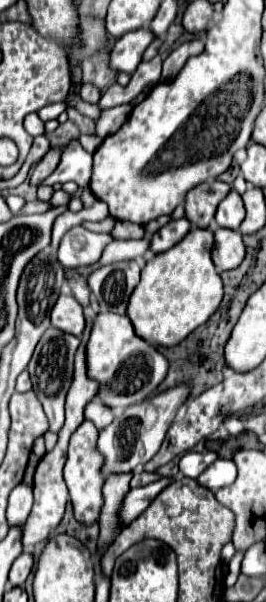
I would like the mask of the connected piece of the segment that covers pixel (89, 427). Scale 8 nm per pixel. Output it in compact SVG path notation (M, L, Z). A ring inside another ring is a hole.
M84 421L72 435L70 445L68 445L68 461L64 467L64 481L70 491L70 501L74 505L74 515L80 523L90 525L98 519L100 507L102 507L102 483L104 477L100 475L102 467L102 455L96 451L96 439L98 439L98 429L92 421Z

